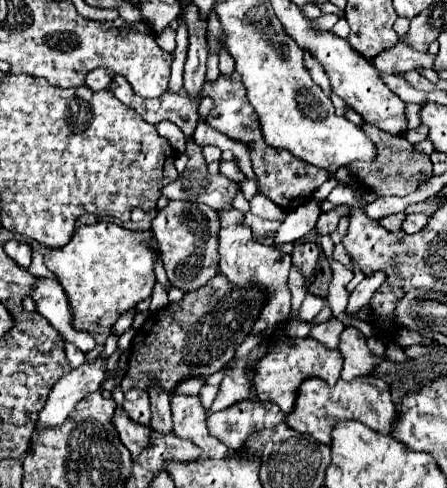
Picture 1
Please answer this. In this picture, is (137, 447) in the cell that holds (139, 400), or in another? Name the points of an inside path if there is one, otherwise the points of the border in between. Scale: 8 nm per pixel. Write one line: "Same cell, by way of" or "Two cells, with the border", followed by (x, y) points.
Two cells, with the border (122, 405), (123, 409), (126, 411), (126, 414), (129, 415), (129, 417), (134, 422), (140, 423), (142, 426), (150, 426)

